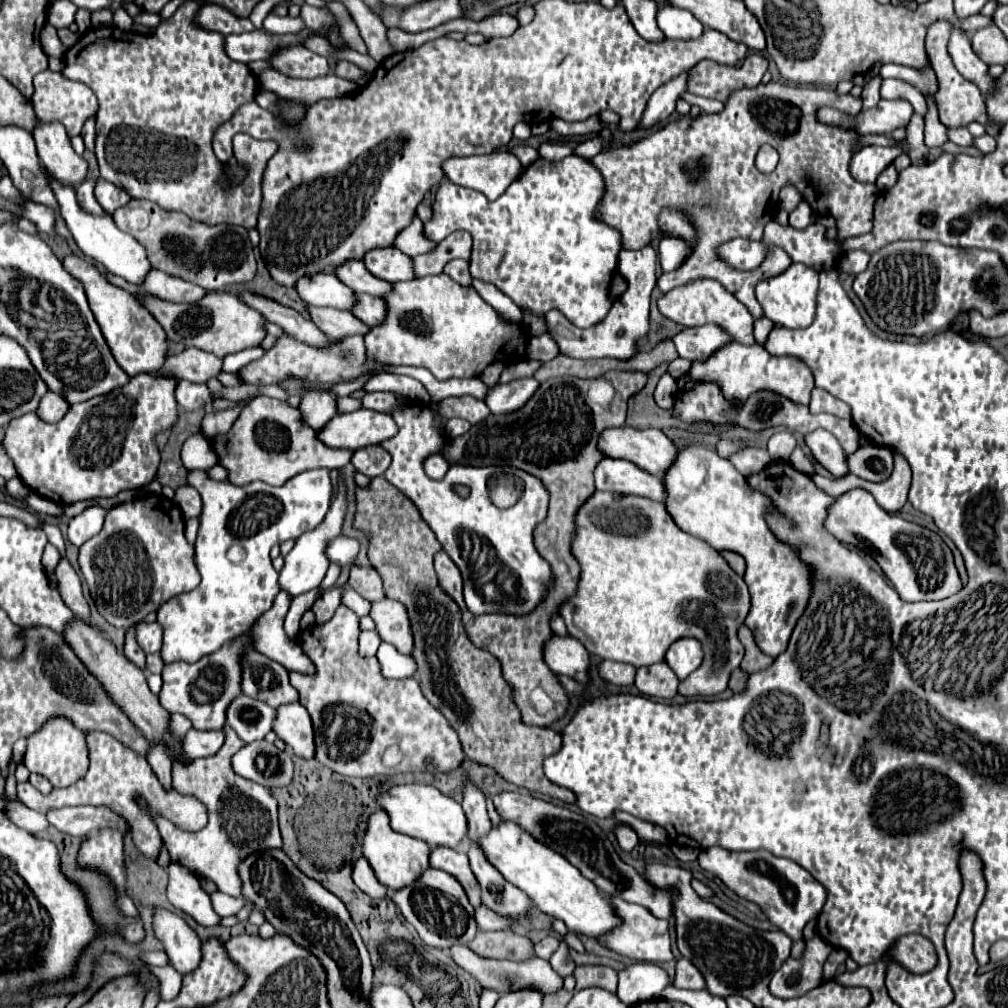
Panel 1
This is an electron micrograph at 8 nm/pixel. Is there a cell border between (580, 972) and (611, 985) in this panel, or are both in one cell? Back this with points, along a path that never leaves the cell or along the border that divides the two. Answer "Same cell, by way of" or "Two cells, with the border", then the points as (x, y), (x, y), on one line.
Same cell, by way of (595, 980)

